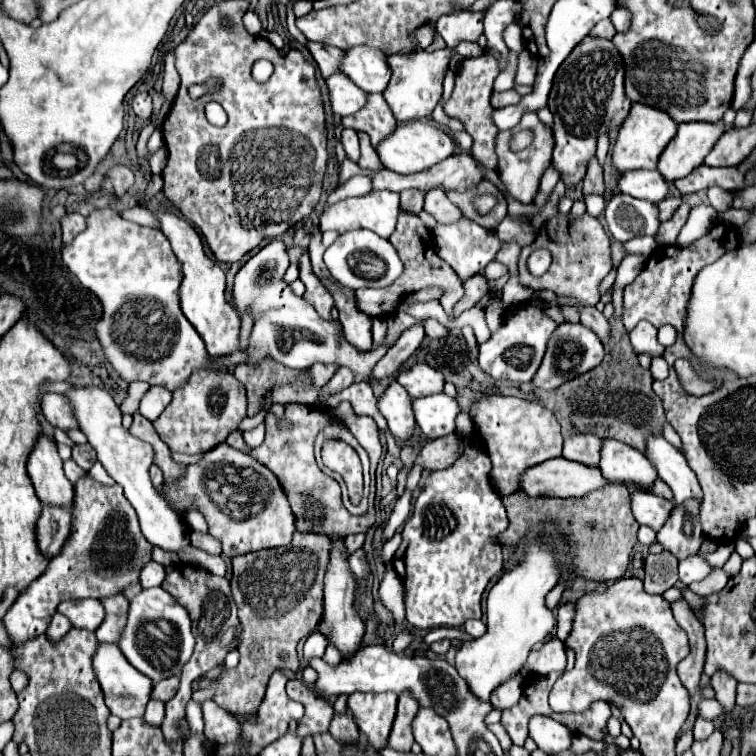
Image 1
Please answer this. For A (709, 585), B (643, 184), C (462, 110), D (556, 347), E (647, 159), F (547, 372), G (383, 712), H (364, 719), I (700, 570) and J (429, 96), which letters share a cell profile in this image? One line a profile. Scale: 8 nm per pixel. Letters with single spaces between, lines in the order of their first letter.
A
B
C
D F
E
G H
I
J

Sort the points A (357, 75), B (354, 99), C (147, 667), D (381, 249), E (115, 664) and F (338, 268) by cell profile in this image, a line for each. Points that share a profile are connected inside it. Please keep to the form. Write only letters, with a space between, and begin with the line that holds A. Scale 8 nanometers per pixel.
A
B
C
D F
E

